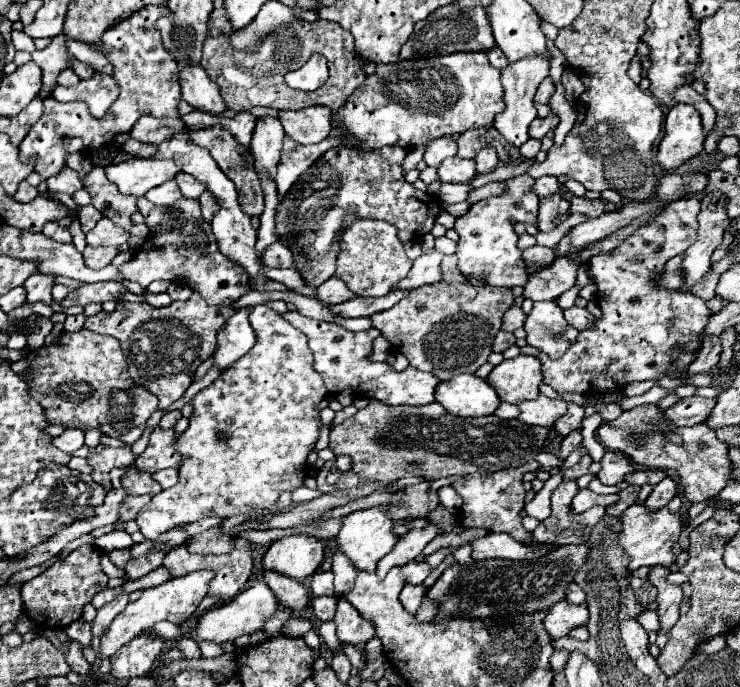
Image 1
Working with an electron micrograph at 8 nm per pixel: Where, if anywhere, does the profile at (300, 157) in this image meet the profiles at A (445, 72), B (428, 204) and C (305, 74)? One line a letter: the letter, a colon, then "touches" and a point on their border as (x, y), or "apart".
A: touches (335, 139)
B: touches (307, 170)
C: apart

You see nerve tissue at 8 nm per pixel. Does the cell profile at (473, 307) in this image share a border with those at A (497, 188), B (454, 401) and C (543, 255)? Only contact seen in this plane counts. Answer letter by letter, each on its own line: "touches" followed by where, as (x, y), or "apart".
A: apart
B: touches (457, 374)
C: apart

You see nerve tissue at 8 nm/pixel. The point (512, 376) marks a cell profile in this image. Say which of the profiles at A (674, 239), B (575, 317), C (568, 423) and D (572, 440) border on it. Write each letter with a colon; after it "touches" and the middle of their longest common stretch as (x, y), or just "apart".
A: touches (539, 362)
B: apart
C: apart
D: apart

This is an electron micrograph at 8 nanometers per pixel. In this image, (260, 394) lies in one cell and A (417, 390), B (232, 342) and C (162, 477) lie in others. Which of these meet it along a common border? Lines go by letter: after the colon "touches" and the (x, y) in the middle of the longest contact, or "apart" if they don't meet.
A: touches (309, 350)
B: touches (251, 347)
C: touches (174, 485)

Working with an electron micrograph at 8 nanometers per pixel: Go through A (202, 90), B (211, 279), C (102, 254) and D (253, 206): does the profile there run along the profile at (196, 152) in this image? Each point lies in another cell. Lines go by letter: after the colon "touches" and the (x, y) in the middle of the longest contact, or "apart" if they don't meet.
A: apart
B: touches (227, 257)
C: apart
D: touches (221, 170)

